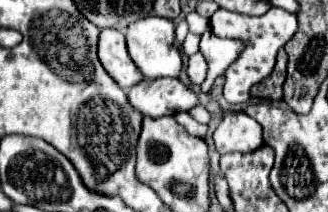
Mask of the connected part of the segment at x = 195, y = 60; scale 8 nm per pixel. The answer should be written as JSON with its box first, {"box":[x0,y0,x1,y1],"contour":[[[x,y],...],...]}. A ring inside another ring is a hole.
{"box":[187,53,207,87],"contour":[[[195,53],[189,57],[189,65],[187,65],[187,77],[189,77],[189,85],[197,87],[199,83],[203,83],[207,73],[207,65],[201,53]]]}

